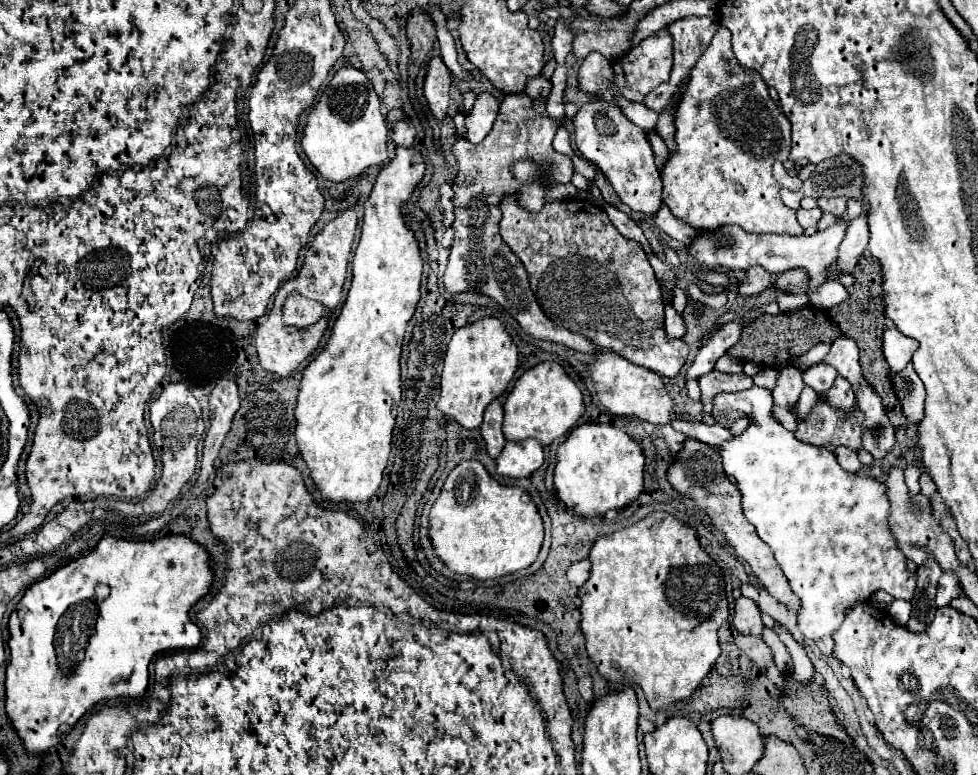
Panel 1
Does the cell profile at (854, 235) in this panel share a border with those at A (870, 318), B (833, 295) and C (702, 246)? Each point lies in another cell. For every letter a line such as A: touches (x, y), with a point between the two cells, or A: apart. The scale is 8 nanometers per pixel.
A: touches (857, 263)
B: touches (831, 279)
C: touches (836, 251)

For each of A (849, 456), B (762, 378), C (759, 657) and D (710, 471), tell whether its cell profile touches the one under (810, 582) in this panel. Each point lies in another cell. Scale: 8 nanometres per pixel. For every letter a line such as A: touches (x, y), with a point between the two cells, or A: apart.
A: touches (841, 465)
B: touches (763, 387)
C: apart
D: touches (748, 520)

